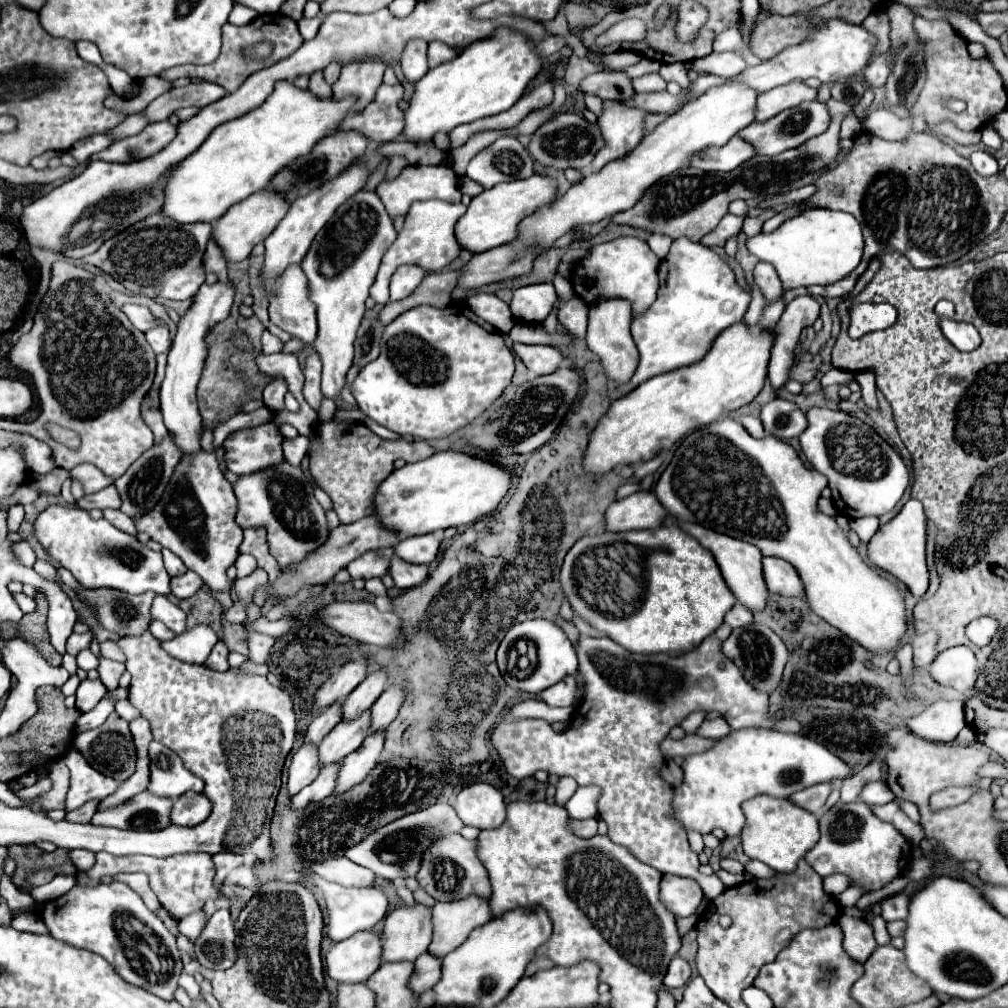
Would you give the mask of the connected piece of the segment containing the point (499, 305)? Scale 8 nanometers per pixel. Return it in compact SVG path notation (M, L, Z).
M476 292L472 296L466 298L470 310L480 316L482 320L486 320L488 324L492 324L494 328L498 328L500 332L510 332L514 326L514 316L510 312L510 306L506 302L502 302L498 296L494 294L484 294L484 292Z

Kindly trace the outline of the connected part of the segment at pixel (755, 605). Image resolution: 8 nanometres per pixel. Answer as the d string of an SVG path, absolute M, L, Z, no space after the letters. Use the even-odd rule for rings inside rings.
M668 518L666 522L674 522L680 528L686 528L690 536L694 536L706 550L712 552L712 556L714 556L714 560L716 560L716 564L718 564L718 568L722 572L722 578L724 578L726 586L730 588L730 592L736 596L736 600L740 604L744 604L752 612L762 612L766 608L770 592L768 592L768 586L766 586L766 580L764 580L764 572L762 572L762 552L754 544L730 538L726 534L718 534L714 530L706 530L702 526L684 524L684 522L678 522L676 518Z

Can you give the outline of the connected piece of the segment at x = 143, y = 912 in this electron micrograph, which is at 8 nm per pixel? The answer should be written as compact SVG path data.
M110 882L96 888L76 884L58 900L46 902L40 916L56 940L104 956L128 984L158 998L174 1000L182 974L182 952L176 948L176 938L164 922L148 910L142 898L126 884Z

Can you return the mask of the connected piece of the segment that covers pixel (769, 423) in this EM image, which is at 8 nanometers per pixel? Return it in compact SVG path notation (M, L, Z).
M780 398L768 402L762 408L760 420L764 424L764 432L780 440L798 438L808 426L804 412L796 404Z

